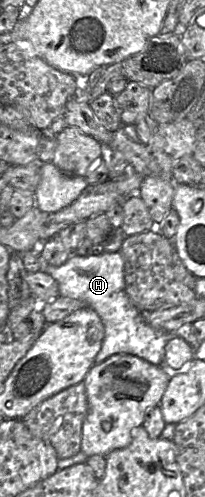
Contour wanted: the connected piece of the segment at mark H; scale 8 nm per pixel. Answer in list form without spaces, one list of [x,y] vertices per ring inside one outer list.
[[[104,251],[101,254],[89,254],[86,256],[71,254],[70,257],[60,266],[51,266],[42,260],[39,260],[39,264],[40,271],[50,274],[56,280],[59,287],[59,294],[61,296],[81,300],[87,306],[95,310],[101,318],[105,329],[105,336],[101,349],[94,359],[94,364],[100,364],[115,354],[131,354],[149,363],[155,365],[161,364],[161,366],[166,369],[164,364],[165,346],[171,334],[165,331],[157,330],[147,324],[142,317],[142,312],[130,300],[125,290],[124,260],[120,251]]]

